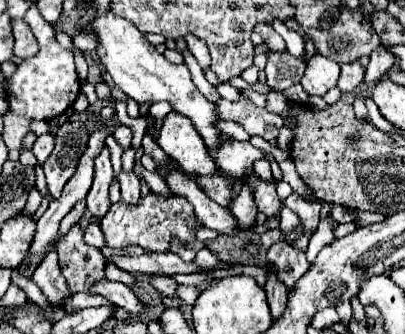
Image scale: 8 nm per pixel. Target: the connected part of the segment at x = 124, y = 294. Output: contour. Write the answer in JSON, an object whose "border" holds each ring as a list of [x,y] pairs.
{"border":[[[102,280],[102,282],[94,282],[88,290],[90,294],[98,294],[104,296],[108,302],[128,310],[130,314],[142,314],[144,312],[144,304],[138,300],[138,296],[122,282],[110,282],[110,280]]]}

